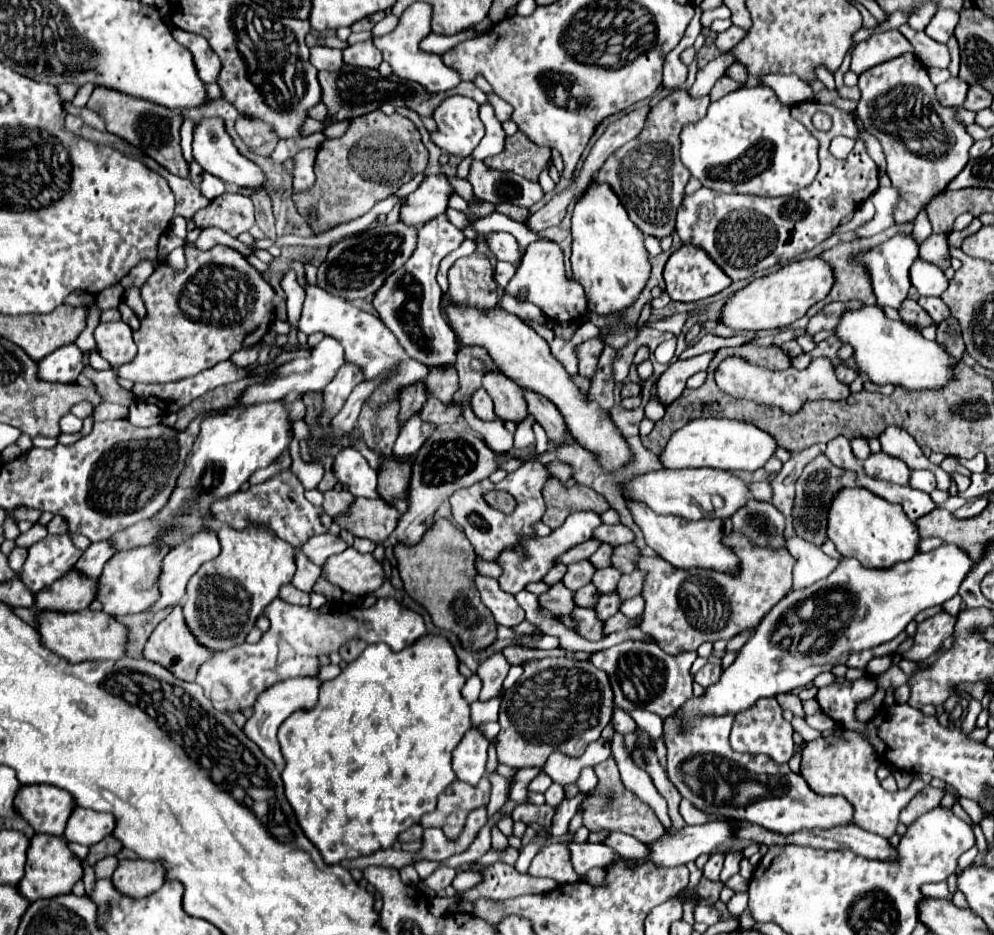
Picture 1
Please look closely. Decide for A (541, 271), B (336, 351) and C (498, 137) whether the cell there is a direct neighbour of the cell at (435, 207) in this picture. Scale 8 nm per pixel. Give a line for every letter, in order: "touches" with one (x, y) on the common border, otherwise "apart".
A: apart
B: apart
C: apart

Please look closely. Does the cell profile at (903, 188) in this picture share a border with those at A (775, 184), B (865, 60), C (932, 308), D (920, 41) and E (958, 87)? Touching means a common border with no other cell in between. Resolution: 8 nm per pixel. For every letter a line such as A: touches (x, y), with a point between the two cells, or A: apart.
A: apart
B: touches (885, 61)
C: apart
D: touches (920, 60)
E: touches (939, 101)

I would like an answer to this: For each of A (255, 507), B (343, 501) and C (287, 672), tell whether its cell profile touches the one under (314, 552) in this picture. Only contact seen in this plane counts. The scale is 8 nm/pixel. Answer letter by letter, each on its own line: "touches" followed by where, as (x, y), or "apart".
A: touches (313, 536)
B: apart
C: apart

